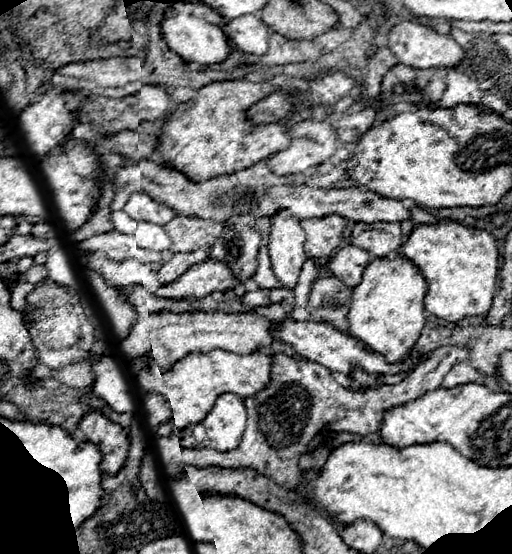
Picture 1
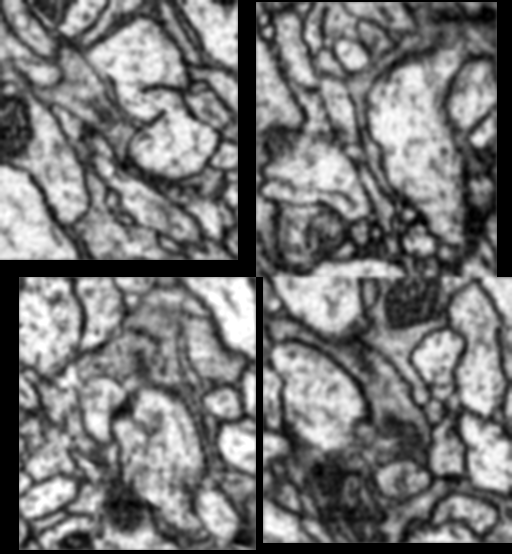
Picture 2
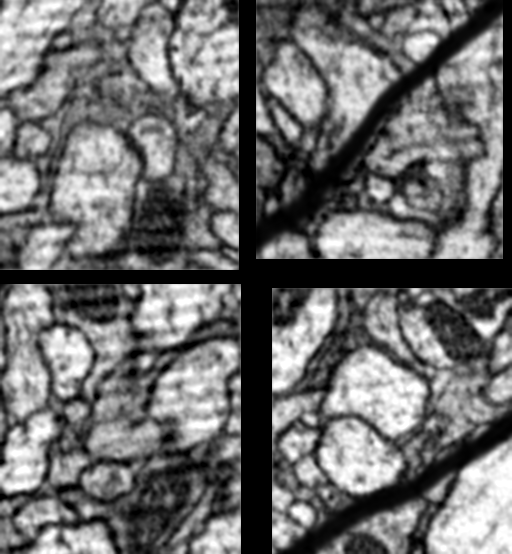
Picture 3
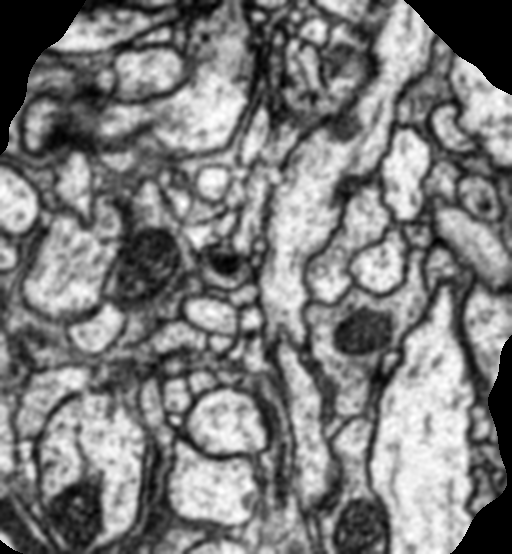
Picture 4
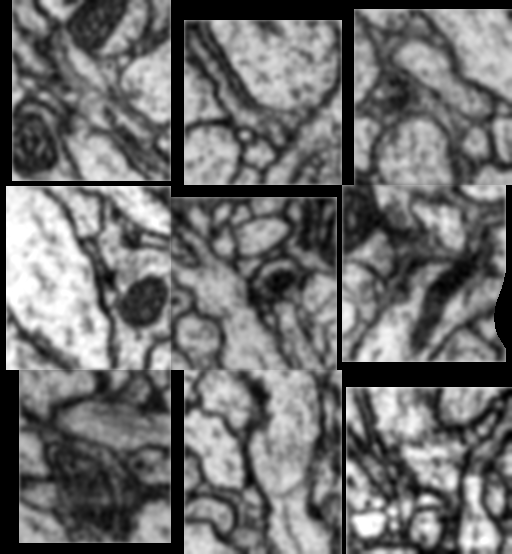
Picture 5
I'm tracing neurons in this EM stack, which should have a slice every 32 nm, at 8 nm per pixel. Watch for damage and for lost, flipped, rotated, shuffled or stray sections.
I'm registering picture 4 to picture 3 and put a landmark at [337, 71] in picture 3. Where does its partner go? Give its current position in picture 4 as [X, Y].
[165, 109]

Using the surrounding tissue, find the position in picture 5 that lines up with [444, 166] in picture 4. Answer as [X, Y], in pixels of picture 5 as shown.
[191, 482]

